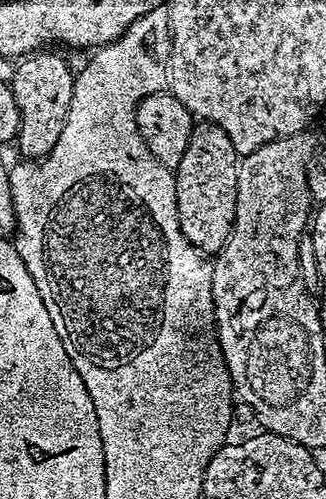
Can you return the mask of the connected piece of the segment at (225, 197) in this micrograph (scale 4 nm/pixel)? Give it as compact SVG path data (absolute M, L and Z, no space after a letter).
M199 122L190 135L188 149L184 149L178 170L174 172L174 184L178 228L203 253L221 251L230 236L234 224L239 166L240 156L232 141L228 141L228 133L214 123Z

